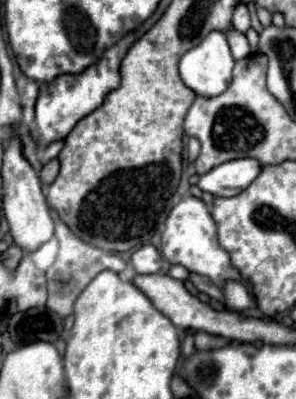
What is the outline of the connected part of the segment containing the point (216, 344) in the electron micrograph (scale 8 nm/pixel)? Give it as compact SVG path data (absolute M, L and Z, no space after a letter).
M197 332L195 334L195 346L197 350L213 350L213 348L221 348L225 344L229 344L231 340L225 340L221 336L211 336L207 332Z

